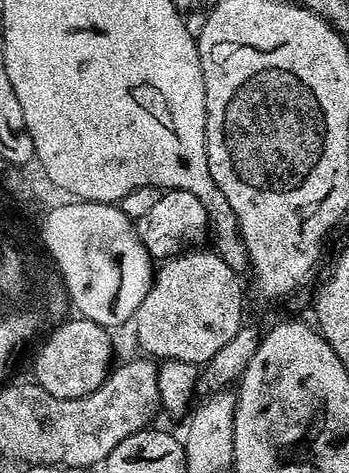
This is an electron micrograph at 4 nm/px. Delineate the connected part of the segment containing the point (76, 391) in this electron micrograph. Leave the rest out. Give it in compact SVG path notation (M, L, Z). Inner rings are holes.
M67 318L60 326L50 329L46 337L48 340L40 346L39 353L35 356L34 383L53 394L53 398L72 400L88 396L102 386L112 367L108 329L92 320L74 319Z

